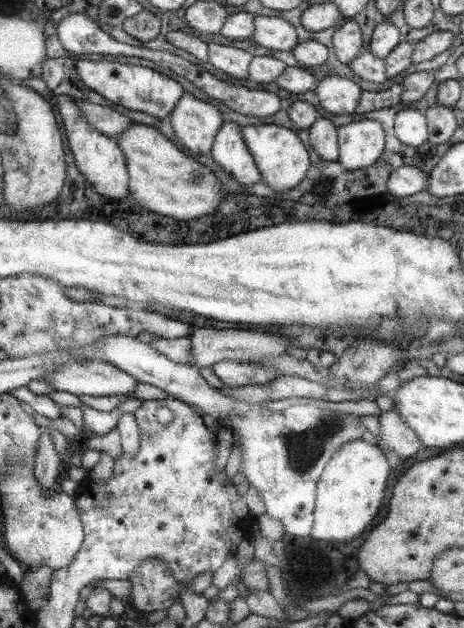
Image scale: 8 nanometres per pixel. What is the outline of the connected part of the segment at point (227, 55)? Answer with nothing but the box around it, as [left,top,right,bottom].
[208,43,254,79]

